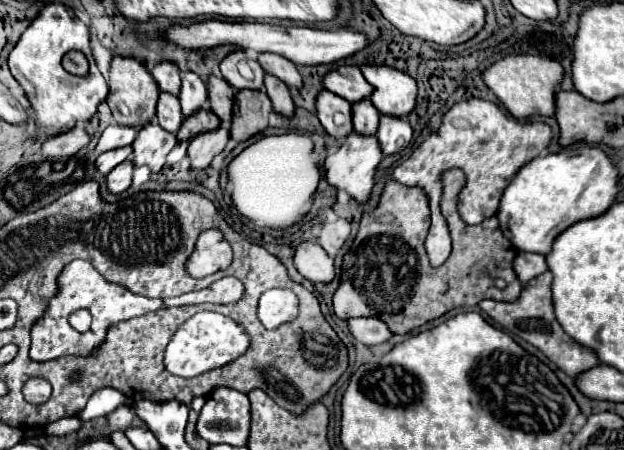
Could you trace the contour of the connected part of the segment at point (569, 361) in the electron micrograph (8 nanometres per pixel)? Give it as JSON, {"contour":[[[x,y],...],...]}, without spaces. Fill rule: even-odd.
{"contour":[[[547,271],[533,277],[529,283],[525,283],[521,287],[521,295],[517,301],[483,299],[479,303],[479,309],[485,311],[497,325],[501,325],[501,329],[505,333],[519,337],[519,339],[531,343],[533,347],[537,347],[557,369],[565,371],[571,377],[597,365],[597,359],[593,359],[593,355],[589,355],[589,351],[585,351],[585,347],[577,347],[577,343],[573,343],[573,339],[569,339],[569,335],[565,335],[561,331],[561,327],[557,327],[557,323],[553,319],[553,311],[549,307],[549,275],[547,275]]]}

